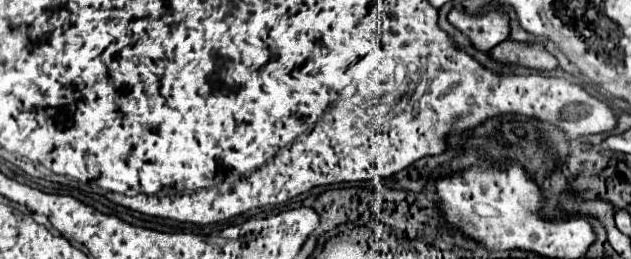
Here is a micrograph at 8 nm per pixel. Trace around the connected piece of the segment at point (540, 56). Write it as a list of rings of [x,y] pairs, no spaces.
[[[504,40],[490,50],[490,58],[502,64],[516,64],[534,70],[554,70],[558,66],[556,58],[542,46],[528,46],[522,42]]]

